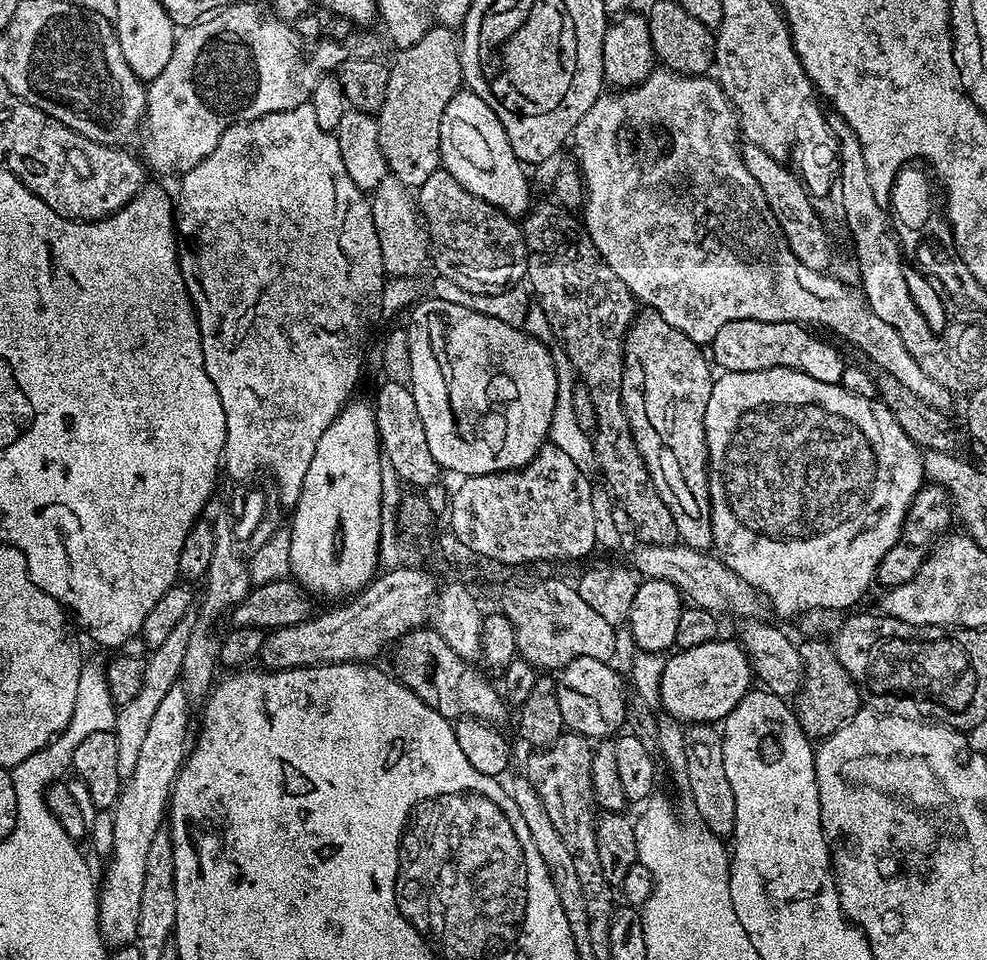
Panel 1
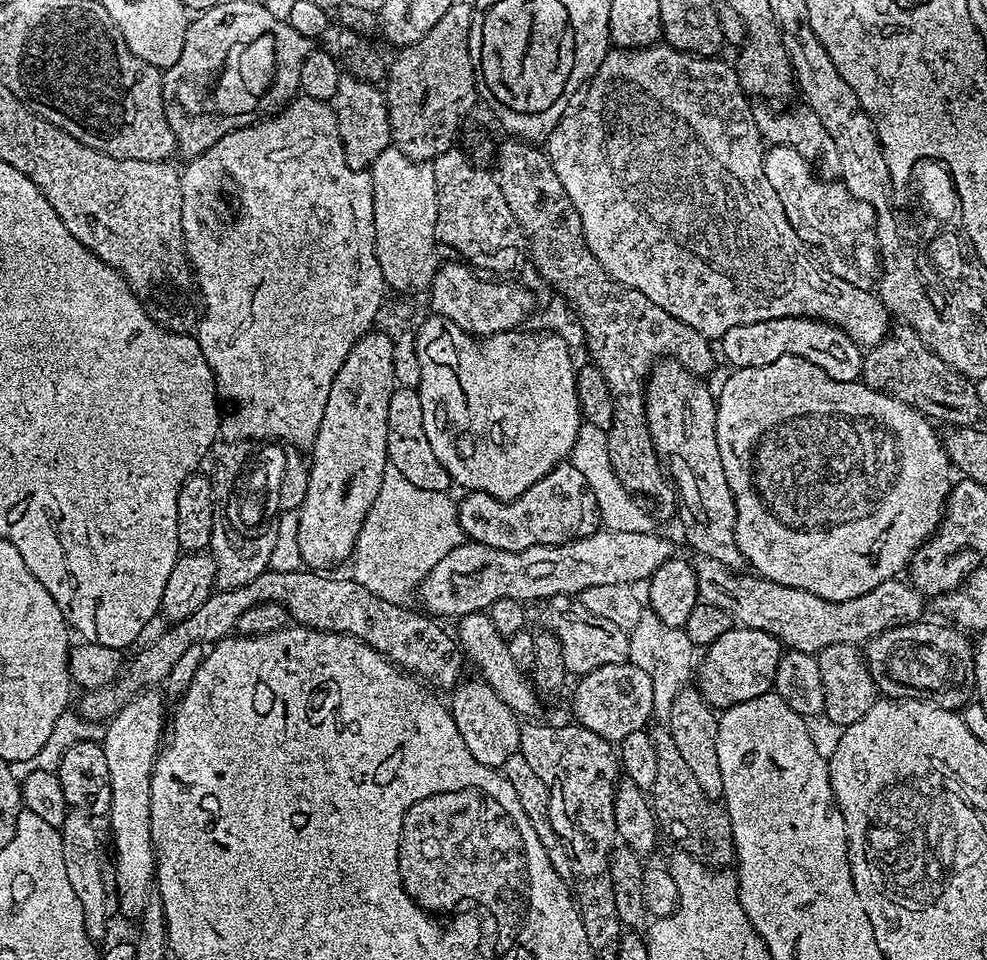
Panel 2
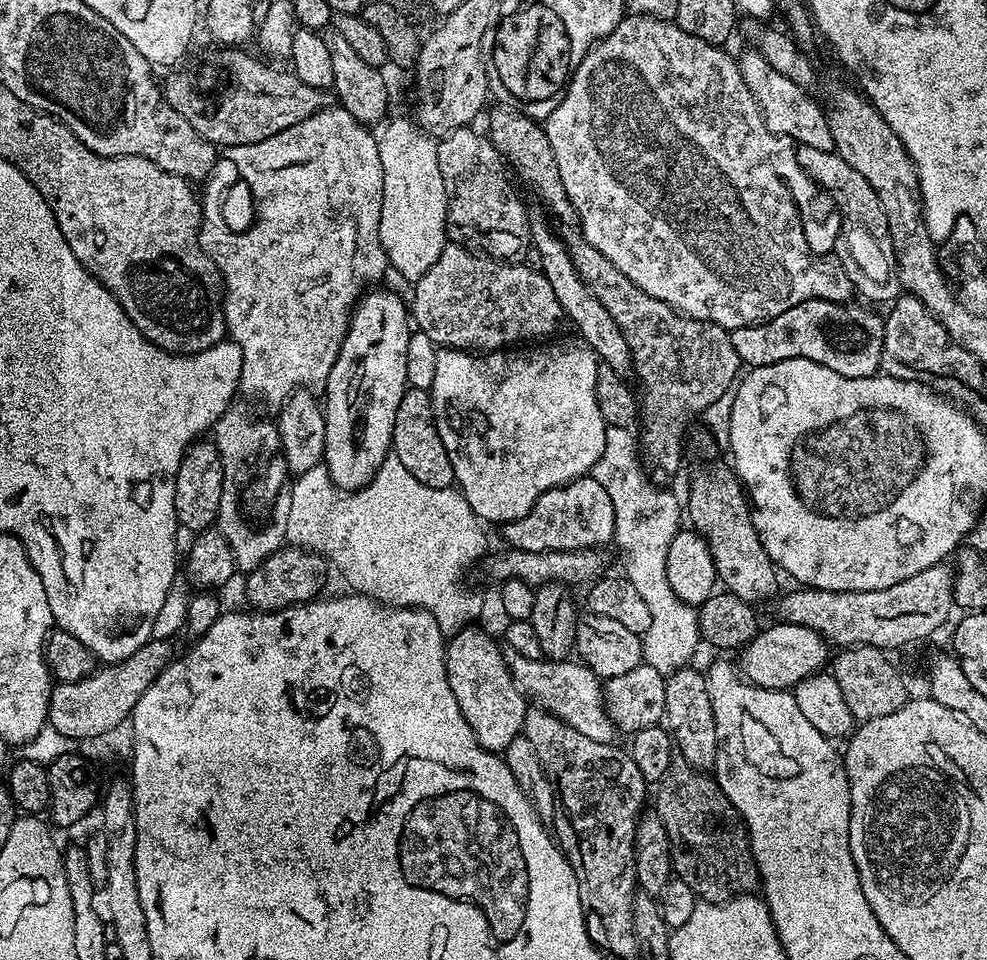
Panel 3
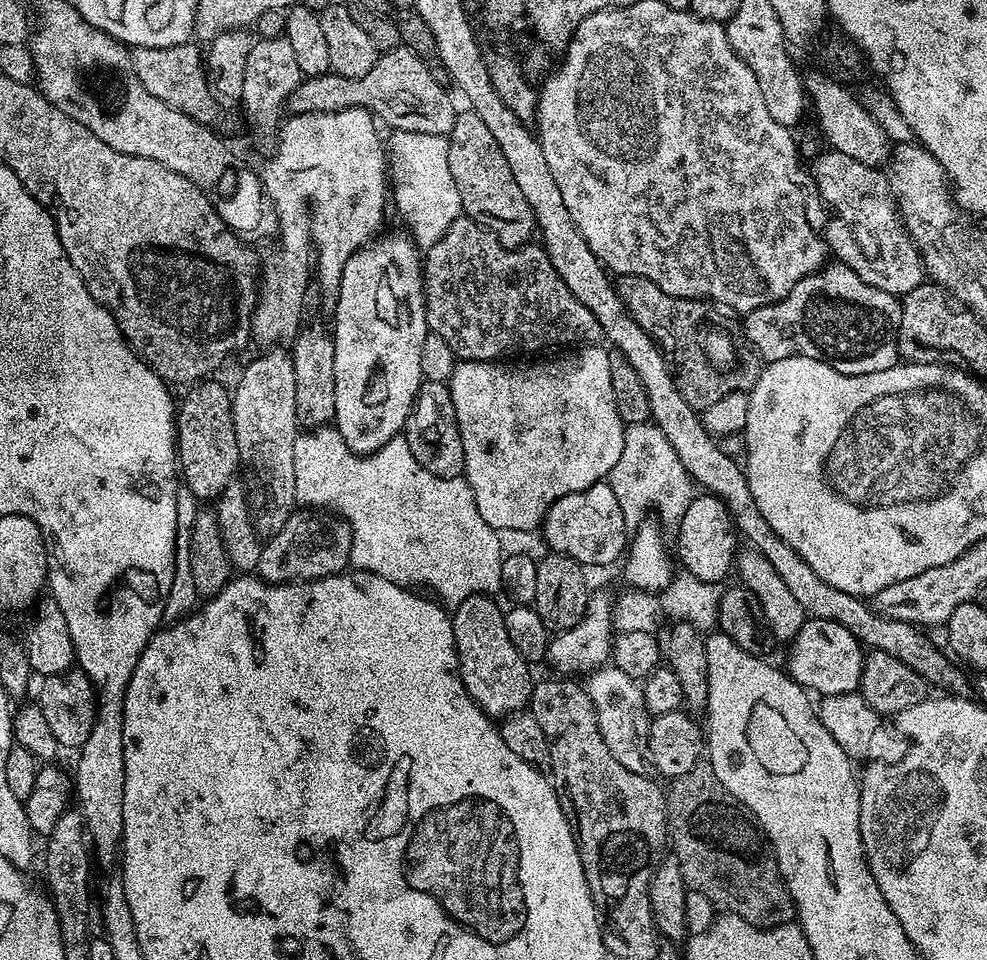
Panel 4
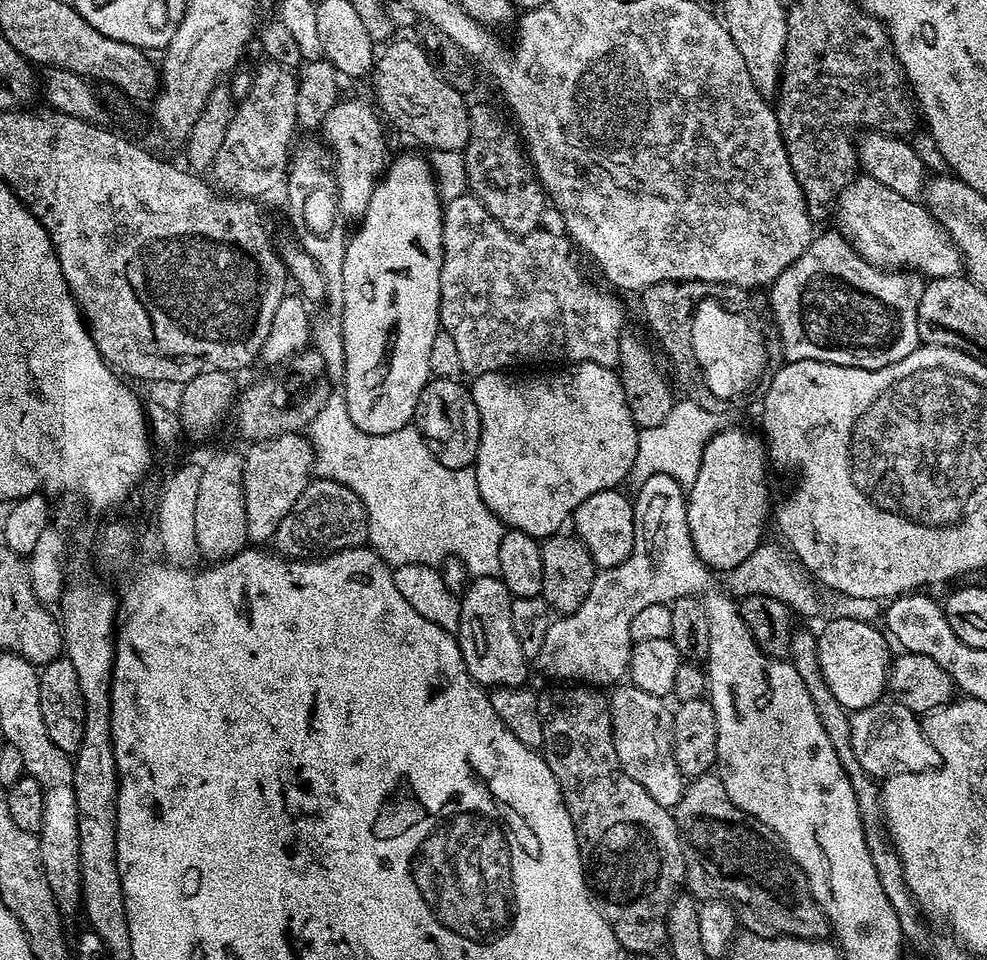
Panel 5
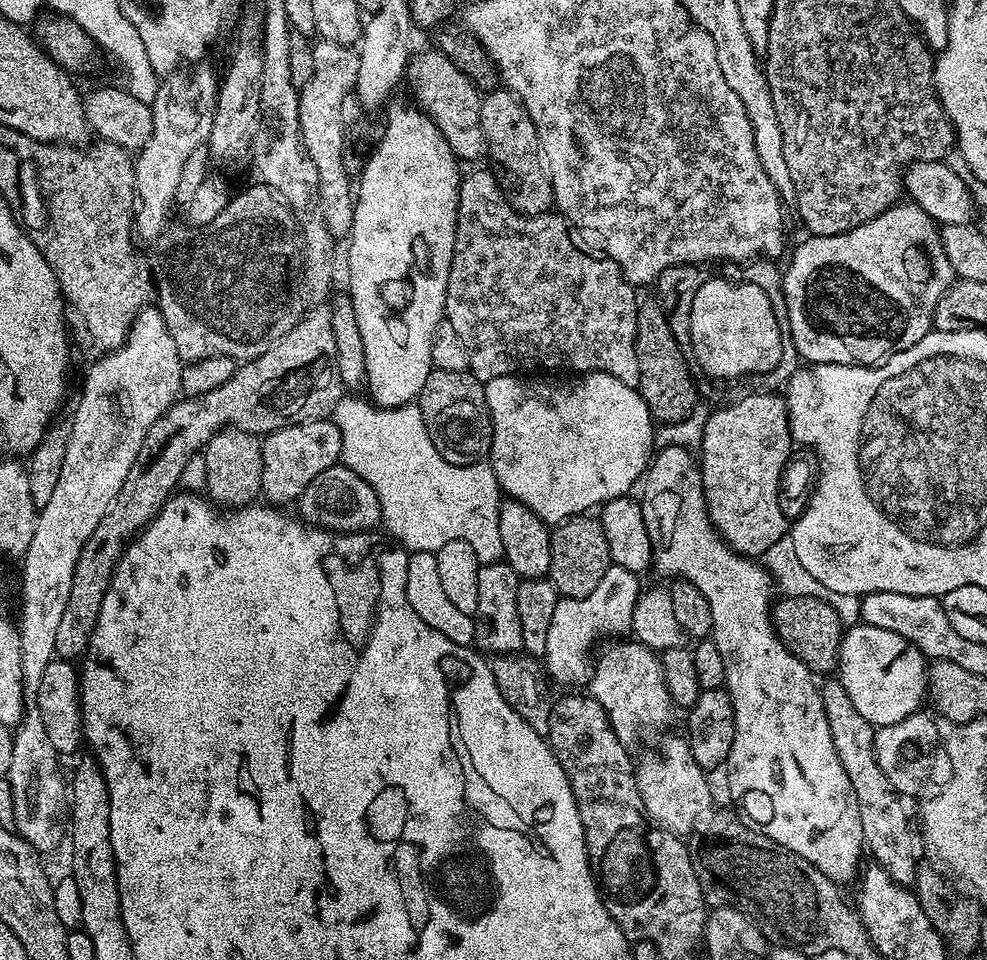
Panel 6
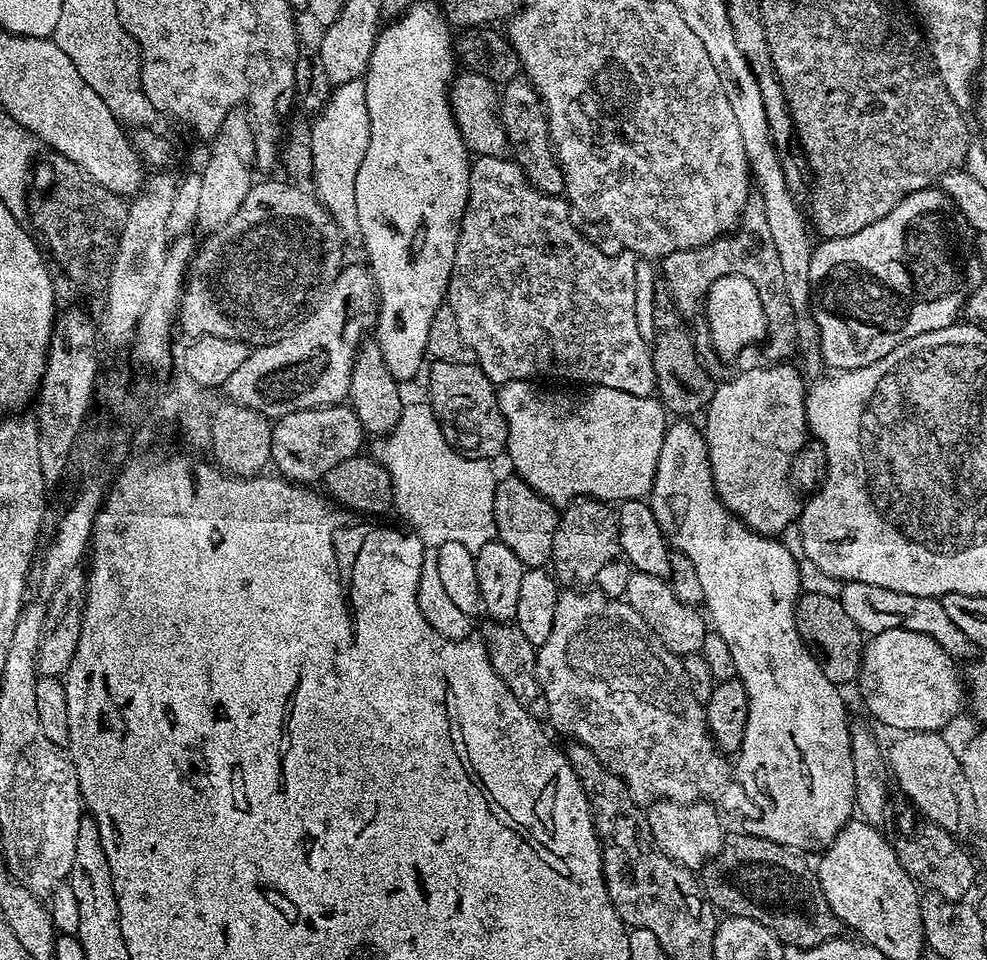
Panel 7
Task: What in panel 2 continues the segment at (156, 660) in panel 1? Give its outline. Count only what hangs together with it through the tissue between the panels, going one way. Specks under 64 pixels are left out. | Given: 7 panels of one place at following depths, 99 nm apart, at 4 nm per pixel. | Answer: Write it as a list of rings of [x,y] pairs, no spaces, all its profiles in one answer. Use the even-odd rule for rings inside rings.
[[[155,687],[137,692],[107,721],[102,741],[110,769],[110,810],[106,823],[112,831],[112,844],[116,847],[114,904],[132,922],[139,921],[146,910],[156,873],[156,850],[152,846],[150,830],[150,794],[152,771],[166,732],[165,693],[160,691],[159,687]]]

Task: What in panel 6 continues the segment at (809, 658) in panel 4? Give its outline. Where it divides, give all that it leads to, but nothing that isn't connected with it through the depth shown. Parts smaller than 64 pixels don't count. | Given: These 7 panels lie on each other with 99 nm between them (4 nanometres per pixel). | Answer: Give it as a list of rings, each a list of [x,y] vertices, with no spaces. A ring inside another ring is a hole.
[[[863,622],[853,624],[845,631],[836,663],[838,679],[850,702],[875,729],[892,726],[902,722],[902,718],[921,711],[923,704],[920,703],[926,700],[928,665],[929,661],[920,653],[918,646],[902,638],[902,634],[894,634],[894,630],[882,630],[882,626],[870,626]]]

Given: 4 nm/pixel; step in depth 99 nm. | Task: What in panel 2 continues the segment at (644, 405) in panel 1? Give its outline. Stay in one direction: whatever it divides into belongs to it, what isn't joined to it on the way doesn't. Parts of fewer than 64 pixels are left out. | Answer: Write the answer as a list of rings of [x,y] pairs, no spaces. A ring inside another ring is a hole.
[[[657,359],[644,389],[646,422],[654,450],[676,485],[682,516],[684,512],[685,542],[696,556],[714,558],[722,566],[740,570],[746,561],[736,541],[736,503],[726,482],[726,470],[722,470],[722,454],[718,454],[716,396],[704,383],[679,360]]]

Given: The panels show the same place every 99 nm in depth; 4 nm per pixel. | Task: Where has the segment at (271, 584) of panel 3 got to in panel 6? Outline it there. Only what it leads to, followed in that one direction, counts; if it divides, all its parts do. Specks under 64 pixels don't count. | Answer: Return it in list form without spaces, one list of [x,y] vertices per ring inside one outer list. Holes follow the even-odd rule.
[[[338,462],[330,470],[322,470],[310,486],[301,494],[298,507],[298,513],[301,521],[309,525],[316,526],[321,522],[327,531],[333,534],[339,532],[368,532],[371,528],[380,528],[382,521],[380,519],[380,499],[374,494],[374,486],[366,482],[354,470],[344,467],[343,463]]]

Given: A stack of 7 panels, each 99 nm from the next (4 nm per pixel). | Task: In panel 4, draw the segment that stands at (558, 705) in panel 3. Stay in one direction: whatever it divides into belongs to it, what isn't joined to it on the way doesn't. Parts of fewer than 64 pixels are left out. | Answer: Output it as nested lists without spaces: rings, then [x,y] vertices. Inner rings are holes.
[[[605,666],[587,673],[582,687],[590,702],[596,708],[600,721],[600,733],[614,758],[626,766],[626,770],[647,773],[650,761],[647,754],[648,726],[650,713],[644,707],[644,691],[630,674],[618,670],[615,666]]]

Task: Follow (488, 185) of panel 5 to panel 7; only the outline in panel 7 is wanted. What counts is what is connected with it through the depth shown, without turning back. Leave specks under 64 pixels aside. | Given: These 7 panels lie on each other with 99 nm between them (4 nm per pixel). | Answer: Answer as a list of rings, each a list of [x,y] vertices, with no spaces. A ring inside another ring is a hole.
[[[526,78],[509,80],[498,96],[498,115],[508,135],[514,159],[528,181],[548,196],[561,195],[564,191],[564,175],[560,162],[556,159],[552,140],[548,137],[548,115],[544,113],[544,102],[537,94],[535,86]]]

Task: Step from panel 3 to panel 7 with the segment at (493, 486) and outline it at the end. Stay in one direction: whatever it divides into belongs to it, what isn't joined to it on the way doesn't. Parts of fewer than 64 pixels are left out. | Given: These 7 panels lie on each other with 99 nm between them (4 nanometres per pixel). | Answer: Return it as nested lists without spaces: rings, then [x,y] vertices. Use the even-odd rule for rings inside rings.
[[[511,380],[499,385],[496,397],[498,406],[506,418],[508,427],[508,446],[506,457],[512,463],[511,471],[523,478],[537,494],[549,500],[557,506],[567,506],[577,498],[591,498],[605,502],[623,502],[626,500],[638,500],[647,497],[652,490],[652,483],[656,477],[658,466],[658,454],[662,450],[665,431],[670,423],[663,404],[659,399],[652,396],[639,396],[638,394],[626,394],[626,390],[610,390],[609,388],[597,388],[595,386],[585,387],[583,390],[572,390],[576,392],[551,392],[548,388],[539,388],[539,383],[530,380]]]

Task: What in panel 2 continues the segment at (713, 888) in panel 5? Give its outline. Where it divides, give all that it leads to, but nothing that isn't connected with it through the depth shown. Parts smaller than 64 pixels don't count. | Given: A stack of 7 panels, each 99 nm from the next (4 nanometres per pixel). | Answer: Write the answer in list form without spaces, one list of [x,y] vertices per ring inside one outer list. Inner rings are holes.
[[[653,723],[647,733],[650,742],[654,742],[654,752],[658,754],[658,771],[654,786],[650,789],[650,803],[656,814],[657,825],[663,831],[664,828],[668,831],[669,838],[676,843],[675,847],[679,851],[693,856],[710,868],[727,869],[736,859],[736,843],[727,811],[713,797],[703,793],[702,786],[698,786],[694,773],[690,766],[686,766],[686,761],[674,743],[672,730],[667,723]]]

